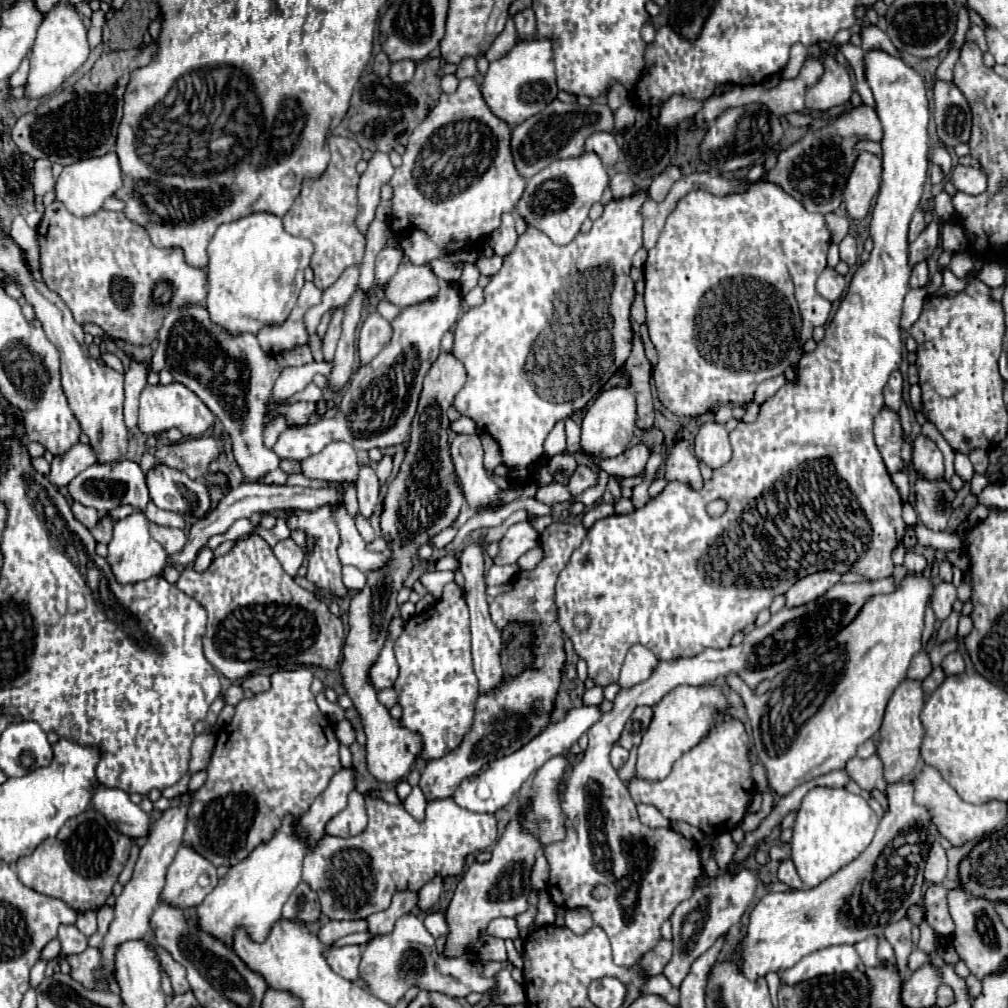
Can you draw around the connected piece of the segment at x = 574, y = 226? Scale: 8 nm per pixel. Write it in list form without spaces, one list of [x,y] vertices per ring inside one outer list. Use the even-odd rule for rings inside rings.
[[[587,152],[577,158],[551,162],[545,170],[541,170],[541,174],[535,174],[531,180],[527,180],[525,192],[515,208],[527,226],[545,232],[555,244],[569,244],[577,236],[591,206],[601,200],[607,184],[607,168],[597,158],[597,154]]]

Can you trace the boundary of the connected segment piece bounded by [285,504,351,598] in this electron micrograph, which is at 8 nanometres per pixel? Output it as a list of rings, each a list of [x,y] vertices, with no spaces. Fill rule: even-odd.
[[[325,504],[325,506],[315,508],[315,510],[289,508],[289,510],[285,510],[285,514],[287,514],[287,526],[289,526],[289,530],[301,530],[313,542],[313,552],[311,552],[309,566],[307,566],[307,580],[313,582],[319,590],[329,592],[331,596],[345,598],[351,590],[341,580],[341,568],[343,568],[343,564],[339,562],[339,556],[337,556],[337,548],[341,544],[341,538],[339,538],[339,528],[337,528],[335,518],[333,518],[333,510],[335,510],[333,506]]]

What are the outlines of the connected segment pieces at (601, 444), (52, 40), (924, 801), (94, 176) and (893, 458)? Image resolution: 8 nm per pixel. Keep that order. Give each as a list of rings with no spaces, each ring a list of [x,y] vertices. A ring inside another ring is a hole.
[[[613,388],[605,390],[603,394],[597,396],[593,406],[587,410],[583,424],[581,424],[581,452],[587,456],[597,456],[597,458],[613,458],[629,446],[633,432],[635,432],[635,420],[637,420],[637,410],[635,410],[635,398],[629,388]]]
[[[57,4],[53,10],[47,12],[47,18],[39,26],[29,62],[29,78],[25,84],[25,98],[43,98],[61,88],[65,80],[73,76],[73,72],[87,60],[89,44],[87,44],[87,30],[83,26],[81,14],[71,4]]]
[[[923,766],[913,776],[911,782],[913,782],[913,788],[915,788],[915,802],[927,808],[931,822],[937,826],[937,832],[943,838],[947,838],[953,846],[961,846],[961,844],[965,844],[973,838],[981,838],[981,836],[993,832],[1007,818],[1007,804],[1003,804],[1003,802],[987,802],[987,804],[981,804],[981,806],[963,802],[959,798],[959,794],[943,780],[939,770],[933,768],[933,766]]]
[[[109,152],[101,158],[87,158],[63,168],[55,182],[55,200],[65,204],[65,208],[75,216],[91,216],[103,208],[105,198],[113,196],[121,188],[121,166],[117,154]]]
[[[883,406],[883,410],[875,418],[875,444],[883,456],[889,474],[899,472],[903,468],[903,428],[899,422],[899,414],[887,406]]]

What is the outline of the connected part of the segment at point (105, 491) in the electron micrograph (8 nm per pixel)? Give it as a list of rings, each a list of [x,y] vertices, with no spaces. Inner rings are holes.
[[[121,460],[115,464],[93,464],[87,470],[83,470],[79,476],[75,476],[67,488],[75,502],[81,502],[83,506],[91,506],[99,512],[113,510],[121,504],[131,504],[137,510],[145,510],[145,506],[149,502],[145,474],[141,472],[139,464],[135,464],[131,460]]]

